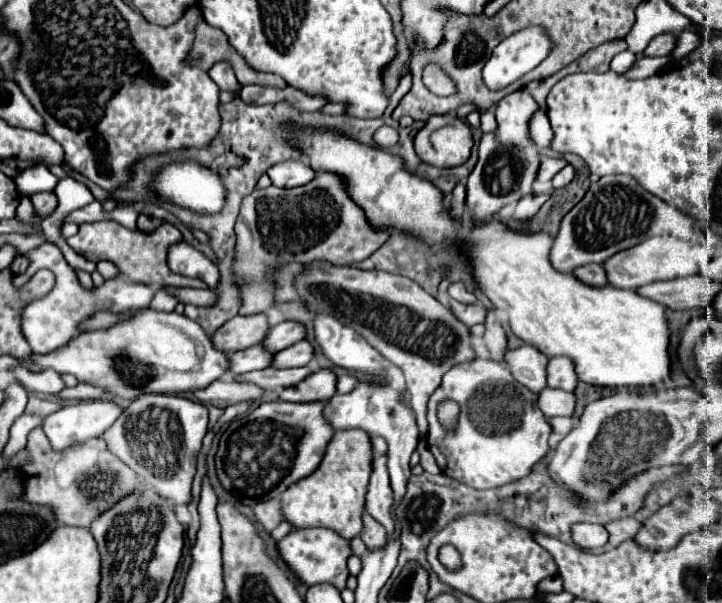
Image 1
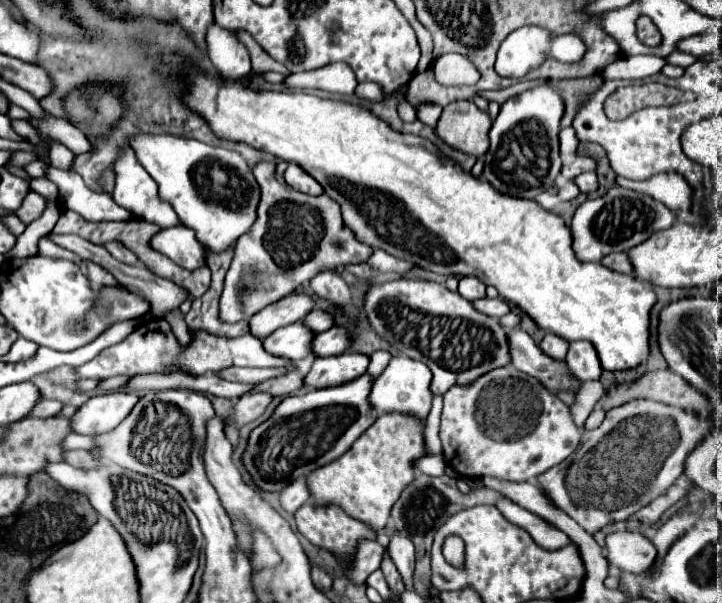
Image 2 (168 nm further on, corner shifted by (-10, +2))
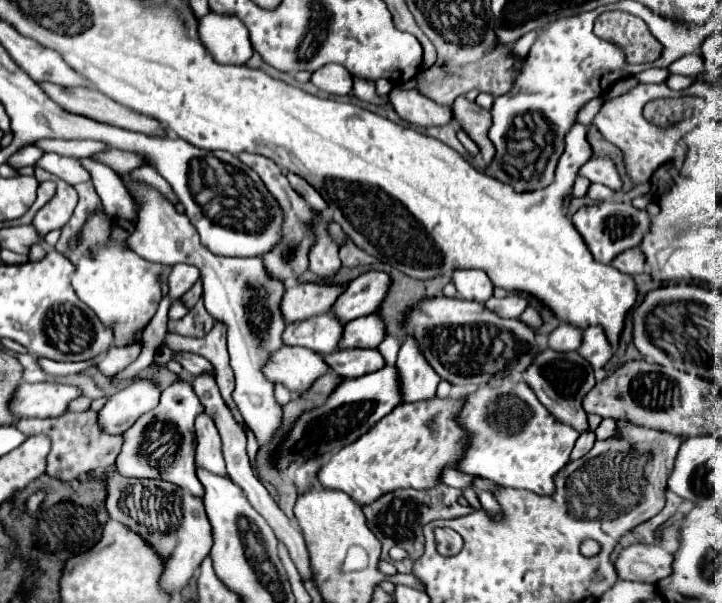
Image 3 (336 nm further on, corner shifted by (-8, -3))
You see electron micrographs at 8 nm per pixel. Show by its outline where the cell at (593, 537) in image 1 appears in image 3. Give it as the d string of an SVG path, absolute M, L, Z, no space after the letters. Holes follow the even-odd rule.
M630 544L618 554L614 566L620 580L656 584L672 572L672 554L658 544Z

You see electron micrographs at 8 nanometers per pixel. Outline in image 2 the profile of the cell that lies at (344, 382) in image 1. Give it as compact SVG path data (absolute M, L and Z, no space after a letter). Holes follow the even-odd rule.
M382 349L380 351L374 351L372 357L370 357L368 373L374 375L374 377L378 377L386 369L386 365L390 363L390 359L392 359L392 353L390 351L382 351Z

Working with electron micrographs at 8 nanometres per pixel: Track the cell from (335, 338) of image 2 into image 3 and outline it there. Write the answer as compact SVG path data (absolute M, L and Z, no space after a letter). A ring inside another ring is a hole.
M370 314L366 318L350 320L344 326L342 340L338 342L338 348L376 348L384 340L384 324L380 316Z

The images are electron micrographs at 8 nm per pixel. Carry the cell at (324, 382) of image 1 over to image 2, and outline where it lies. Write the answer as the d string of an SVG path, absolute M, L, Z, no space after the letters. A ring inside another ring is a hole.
M342 353L334 357L316 357L310 373L306 375L306 387L332 387L338 383L348 383L366 373L370 363L368 355L362 353Z

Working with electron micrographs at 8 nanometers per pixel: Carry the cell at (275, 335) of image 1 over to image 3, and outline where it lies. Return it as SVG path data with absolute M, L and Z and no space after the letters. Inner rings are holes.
M366 272L348 284L330 312L338 316L338 320L344 320L344 324L354 318L374 314L388 290L388 284L390 278L384 272Z

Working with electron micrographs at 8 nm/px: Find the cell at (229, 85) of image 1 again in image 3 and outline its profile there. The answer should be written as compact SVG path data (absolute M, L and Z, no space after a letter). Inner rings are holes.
M214 12L202 16L198 22L198 36L220 64L244 66L252 58L248 30L236 16L220 16Z

